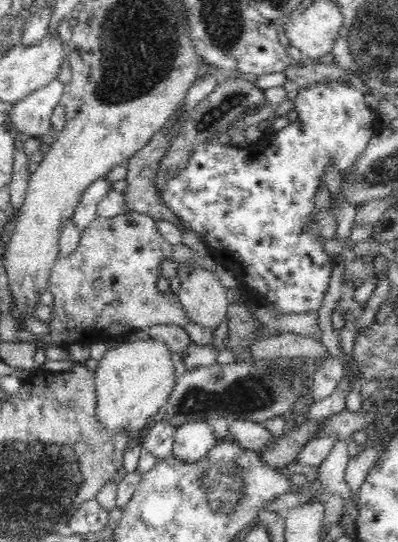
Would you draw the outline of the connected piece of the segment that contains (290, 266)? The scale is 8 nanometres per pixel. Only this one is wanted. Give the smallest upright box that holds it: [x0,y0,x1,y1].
[160,82,382,314]

